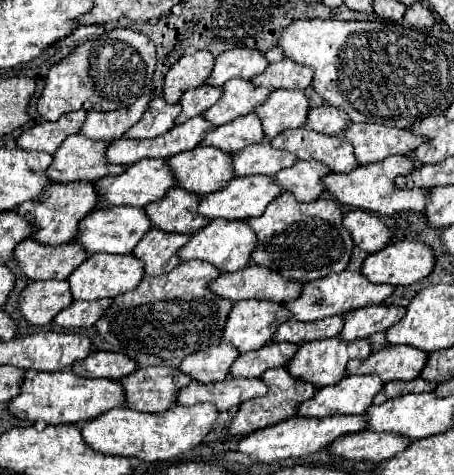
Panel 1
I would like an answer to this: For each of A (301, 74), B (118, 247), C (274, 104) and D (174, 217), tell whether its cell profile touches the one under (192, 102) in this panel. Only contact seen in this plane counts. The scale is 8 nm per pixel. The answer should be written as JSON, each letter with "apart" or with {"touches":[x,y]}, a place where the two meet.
{"A":"apart","B":"apart","C":"apart","D":"apart"}

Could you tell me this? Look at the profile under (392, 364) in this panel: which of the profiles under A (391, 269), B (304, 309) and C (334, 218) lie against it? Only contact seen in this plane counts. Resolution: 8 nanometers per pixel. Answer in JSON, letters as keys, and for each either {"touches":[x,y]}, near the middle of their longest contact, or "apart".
{"A":"apart","B":"apart","C":"apart"}

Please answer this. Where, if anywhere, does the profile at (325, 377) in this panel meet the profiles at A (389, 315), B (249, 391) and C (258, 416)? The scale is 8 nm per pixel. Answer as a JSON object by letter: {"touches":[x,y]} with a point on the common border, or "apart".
{"A":{"touches":[350,341]},"B":"apart","C":{"touches":[299,379]}}

